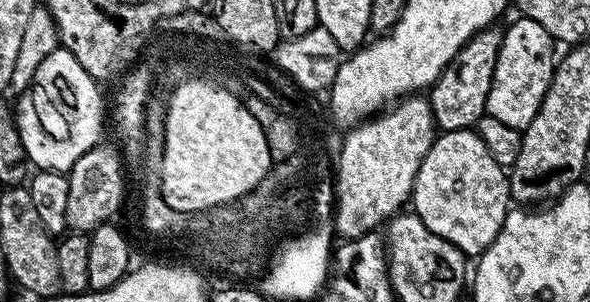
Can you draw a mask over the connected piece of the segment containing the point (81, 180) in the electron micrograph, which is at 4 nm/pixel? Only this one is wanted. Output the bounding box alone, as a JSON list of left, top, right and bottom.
[66,142,126,234]

